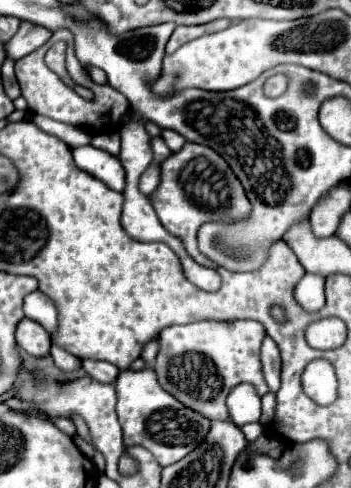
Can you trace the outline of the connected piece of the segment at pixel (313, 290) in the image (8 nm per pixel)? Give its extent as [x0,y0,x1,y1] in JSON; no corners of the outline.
[295,274,325,310]

